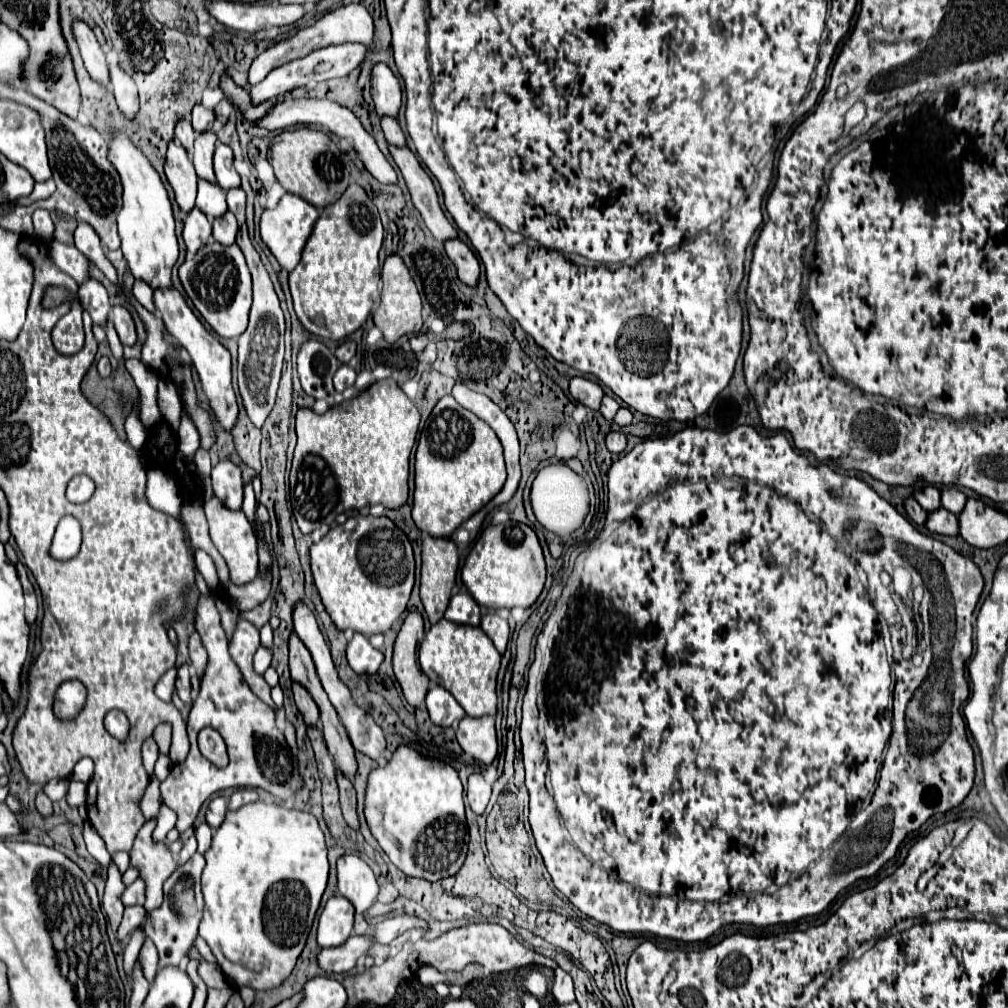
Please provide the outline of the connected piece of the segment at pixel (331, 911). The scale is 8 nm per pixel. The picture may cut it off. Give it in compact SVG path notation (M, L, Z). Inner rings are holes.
M332 896L320 914L316 934L318 946L334 948L344 944L352 932L352 926L354 926L354 908L350 906L350 902L346 902L344 896Z

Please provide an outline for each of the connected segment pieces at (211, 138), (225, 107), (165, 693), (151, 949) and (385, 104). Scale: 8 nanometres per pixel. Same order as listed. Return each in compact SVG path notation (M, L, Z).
M208 130L206 134L196 134L194 152L192 152L196 174L204 180L210 180L210 182L216 180L214 170L212 170L212 154L214 154L216 140L218 140L218 136L212 130Z
M222 98L220 104L218 104L214 110L216 110L216 124L218 124L218 126L224 126L224 124L228 122L228 116L234 112L234 106L230 106L230 104L226 102L226 98Z
M170 668L156 684L156 694L164 700L164 702L172 702L172 694L174 694L174 684L176 684L176 668Z
M150 938L144 940L140 954L138 954L138 962L142 962L142 970L146 974L146 980L152 982L156 972L158 972L158 952L156 952L156 946Z
M376 64L372 70L372 100L378 116L398 116L400 110L400 82L386 64Z

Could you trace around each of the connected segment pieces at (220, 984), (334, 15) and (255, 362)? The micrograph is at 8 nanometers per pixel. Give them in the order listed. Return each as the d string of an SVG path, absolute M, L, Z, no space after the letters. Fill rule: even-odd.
M202 960L198 966L198 974L208 988L226 988L226 978L218 964L208 964L206 960Z
M348 4L342 8L336 8L332 12L326 12L320 20L316 20L312 26L298 30L294 36L286 38L286 40L278 40L274 46L270 46L268 50L264 50L250 66L250 86L262 82L274 68L282 66L284 62L302 58L318 48L330 46L330 44L344 44L344 42L360 42L364 46L368 46L372 42L372 34L374 34L374 24L372 24L372 16L368 14L368 10L362 4Z
M242 188L228 190L228 208L238 218L236 244L240 246L240 250L246 256L248 268L252 272L252 284L254 284L254 302L252 302L252 310L250 310L250 324L248 324L246 332L238 338L238 386L240 386L240 396L242 396L242 402L244 402L250 422L256 428L262 428L268 414L274 408L276 390L278 390L278 382L280 382L280 370L282 370L282 358L284 358L284 314L280 308L280 300L274 292L272 280L248 238L246 218L244 218L244 200L246 200L246 194Z

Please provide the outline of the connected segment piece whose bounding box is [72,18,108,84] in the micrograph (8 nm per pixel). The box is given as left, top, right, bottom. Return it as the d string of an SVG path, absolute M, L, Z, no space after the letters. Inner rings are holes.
M76 18L72 22L72 34L78 42L78 48L80 48L80 56L84 60L84 66L86 70L90 72L90 76L102 84L108 84L108 68L106 68L106 60L104 60L104 52L92 32L92 28Z

